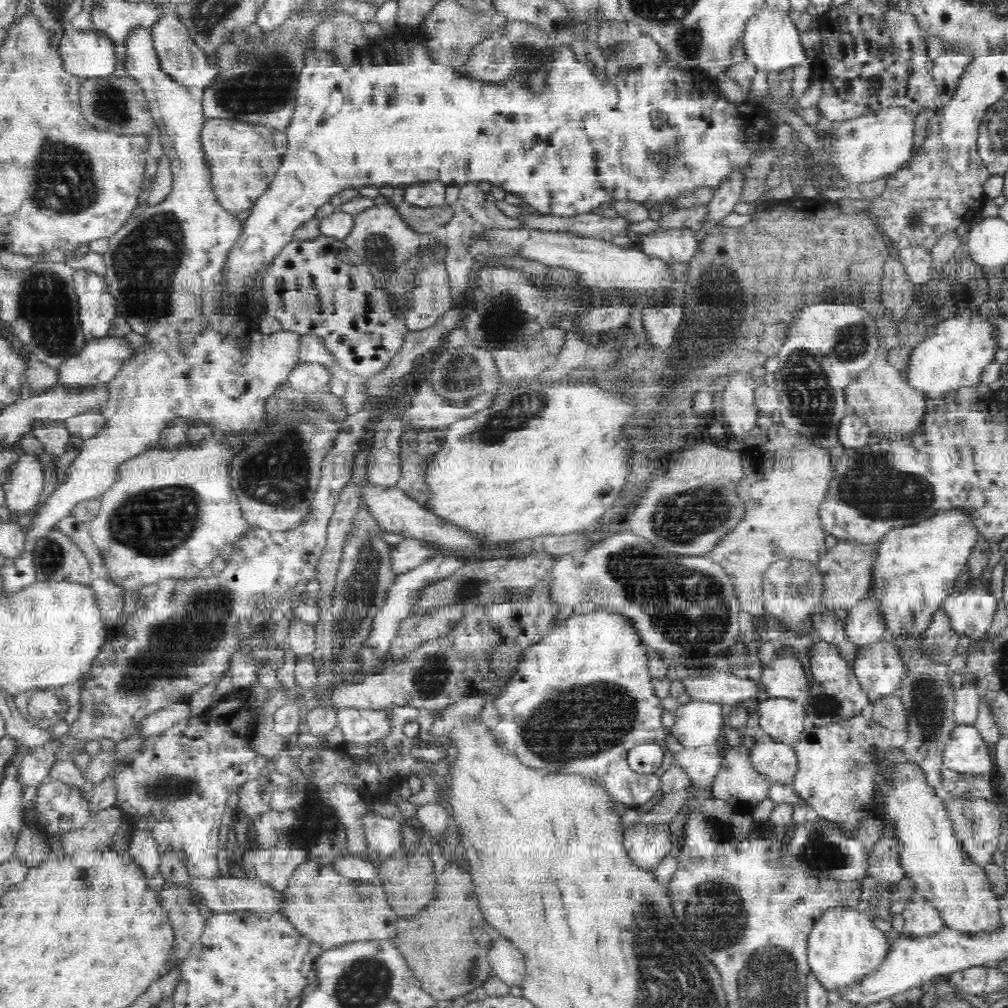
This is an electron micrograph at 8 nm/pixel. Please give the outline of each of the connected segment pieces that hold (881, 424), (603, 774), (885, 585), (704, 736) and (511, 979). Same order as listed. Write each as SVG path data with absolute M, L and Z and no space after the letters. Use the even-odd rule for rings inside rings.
M888 355L874 358L865 371L852 376L850 382L842 388L842 393L849 412L864 420L873 434L884 439L900 440L903 437L911 437L921 424L927 409L925 393L909 383L904 370L894 366Z
M598 606L589 612L559 619L544 639L524 652L519 674L499 697L487 701L481 712L485 723L506 748L514 750L524 764L546 772L583 772L606 783L616 803L642 805L659 794L660 776L670 768L672 754L665 746L661 700L655 696L648 665L648 646L643 641L635 620L619 610ZM642 743L662 747L661 766L654 772L640 774L632 770L627 759L631 748Z
M939 509L920 523L889 531L881 540L880 558L874 569L872 596L881 600L890 634L924 632L942 600L953 590L957 577L968 570L968 558L980 535L968 509Z
M691 700L675 711L671 734L684 746L702 746L716 743L726 731L723 702Z
M500 938L487 952L487 959L494 976L502 979L510 987L522 984L526 976L524 953L510 940Z

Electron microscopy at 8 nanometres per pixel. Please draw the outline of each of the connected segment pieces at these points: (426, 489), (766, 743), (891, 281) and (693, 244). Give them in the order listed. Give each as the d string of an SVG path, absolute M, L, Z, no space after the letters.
M403 422L402 434L400 434L400 454L399 461L401 466L400 480L397 488L406 496L414 499L418 504L424 508L429 509L433 497L433 490L431 485L427 483L427 474L431 467L432 461L438 452L441 451L446 438L445 428L417 428L416 424L411 422Z
M772 739L757 742L751 759L753 765L774 783L792 783L799 769L798 755L793 745Z
M897 251L885 261L882 284L882 309L891 312L898 323L913 304L916 285L909 279L907 266Z
M659 227L649 234L641 235L641 251L648 256L662 259L666 264L671 261L688 262L698 248L696 231L692 231L690 227Z

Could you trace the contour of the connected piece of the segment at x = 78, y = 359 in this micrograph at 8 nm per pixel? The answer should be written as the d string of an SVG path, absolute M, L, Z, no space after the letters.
M114 337L90 338L85 340L84 346L72 356L64 358L58 366L56 366L56 379L58 384L74 391L96 388L104 385L108 380L114 378L116 370L124 358L128 358L132 354L132 348L128 347L125 338L117 339Z

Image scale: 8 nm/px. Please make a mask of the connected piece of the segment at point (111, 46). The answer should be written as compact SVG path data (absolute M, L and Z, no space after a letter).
M93 28L64 33L60 54L66 71L80 78L111 76L116 68L116 43Z

